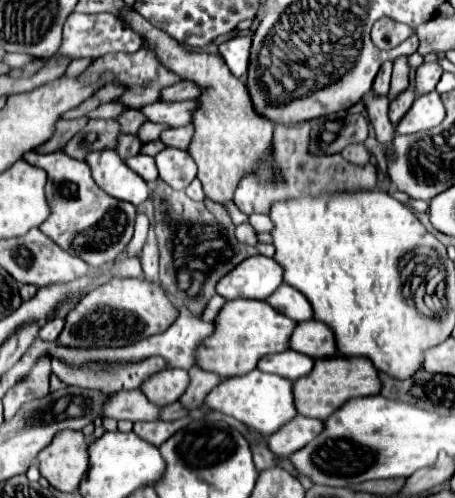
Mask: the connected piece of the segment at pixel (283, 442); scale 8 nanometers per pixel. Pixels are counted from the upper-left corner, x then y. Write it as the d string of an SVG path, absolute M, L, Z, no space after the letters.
M298 414L292 422L284 424L278 432L268 436L268 446L276 456L290 456L292 452L310 444L324 430L324 422L314 418L304 418Z

